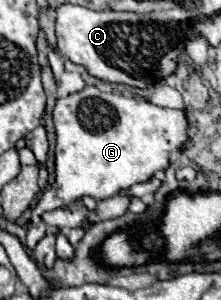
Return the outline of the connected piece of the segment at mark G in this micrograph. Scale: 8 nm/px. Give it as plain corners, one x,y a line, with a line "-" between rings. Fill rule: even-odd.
84,87
56,101
56,177
54,183
42,191
28,227
26,245
34,249
46,235
46,223
40,219
44,211
66,207
90,195
94,199
108,199
120,189
150,179
156,171
168,167
170,153
184,147
188,141
188,121
182,111
164,109
150,101
134,101
118,93
104,93
96,87

